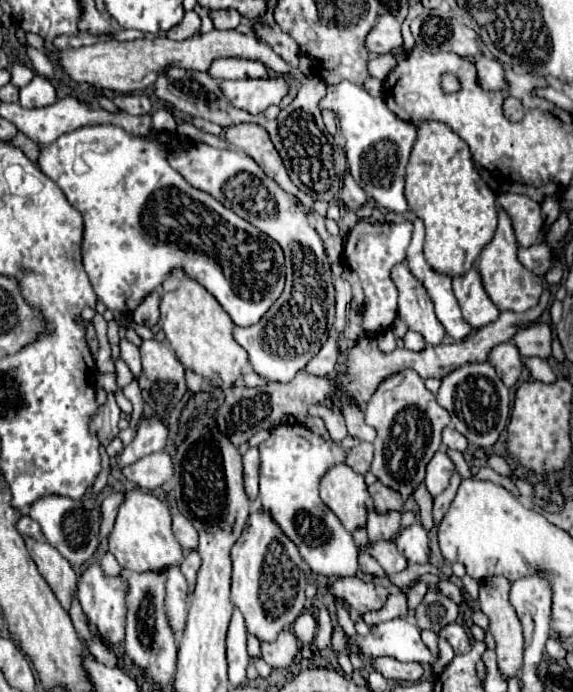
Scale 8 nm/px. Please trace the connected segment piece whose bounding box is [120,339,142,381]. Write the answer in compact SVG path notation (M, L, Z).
M126 339L120 341L120 357L122 361L130 367L132 371L132 377L138 381L138 375L142 373L142 367L140 367L140 353L138 353L138 347L128 343Z

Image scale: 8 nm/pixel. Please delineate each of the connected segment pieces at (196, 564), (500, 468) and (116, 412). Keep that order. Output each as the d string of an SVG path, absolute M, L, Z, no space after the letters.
M192 549L192 551L190 551L190 555L188 555L188 557L184 557L184 561L182 561L180 569L182 569L182 573L184 573L184 577L186 577L188 585L190 585L190 593L192 593L194 583L196 583L196 573L198 573L198 569L200 569L200 555Z
M496 455L488 457L488 467L492 467L494 471L498 471L500 475L512 475L512 471L510 471L508 463L506 463L502 457L496 457Z
M108 395L106 405L102 405L92 419L92 431L98 435L102 445L108 445L116 435L118 435L118 419L120 419L120 409L114 401L112 395Z

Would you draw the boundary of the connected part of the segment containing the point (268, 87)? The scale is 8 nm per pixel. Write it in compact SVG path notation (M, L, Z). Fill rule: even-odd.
M272 75L270 79L246 79L246 81L220 81L220 89L236 109L244 109L252 115L264 113L270 105L278 105L288 93L288 81Z

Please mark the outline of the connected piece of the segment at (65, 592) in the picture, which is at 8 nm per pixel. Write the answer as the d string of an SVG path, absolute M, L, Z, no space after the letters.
M24 537L24 543L26 543L40 575L46 579L46 583L50 585L50 589L54 591L54 595L58 597L62 607L70 609L70 599L72 599L72 593L76 591L76 573L70 567L70 563L64 557L60 557L60 553L56 549L52 549L52 545L48 545L44 541Z

